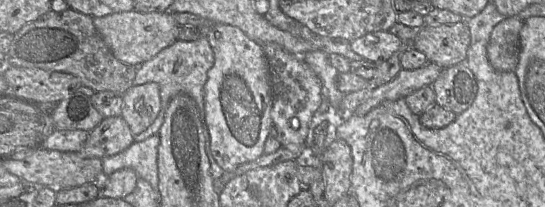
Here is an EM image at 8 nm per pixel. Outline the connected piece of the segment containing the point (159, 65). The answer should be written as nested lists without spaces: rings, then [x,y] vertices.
[[[205,32],[195,41],[176,40],[169,47],[158,53],[154,58],[137,67],[133,86],[139,86],[146,83],[157,83],[160,87],[161,110],[154,122],[145,131],[134,136],[134,139],[135,142],[141,142],[158,134],[164,122],[165,110],[167,109],[171,99],[177,94],[187,94],[195,101],[198,107],[205,138],[205,150],[211,166],[211,175],[214,179],[217,179],[221,178],[225,171],[218,165],[212,155],[210,135],[206,125],[204,108],[204,87],[207,82],[208,71],[213,67],[214,62],[214,52],[208,42],[207,32]]]

